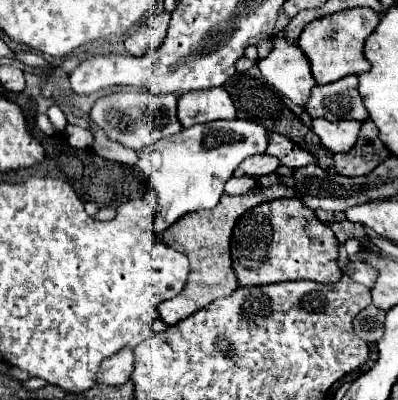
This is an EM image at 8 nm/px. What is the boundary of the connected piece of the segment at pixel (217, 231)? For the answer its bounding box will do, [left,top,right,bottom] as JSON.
[158,184,294,326]

